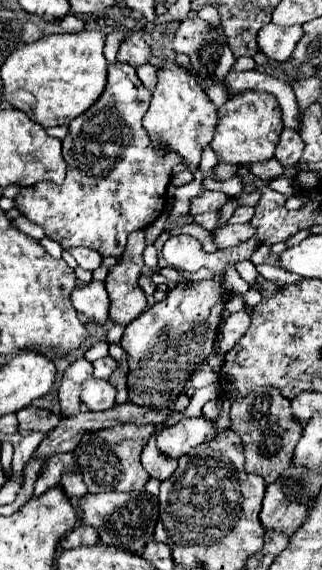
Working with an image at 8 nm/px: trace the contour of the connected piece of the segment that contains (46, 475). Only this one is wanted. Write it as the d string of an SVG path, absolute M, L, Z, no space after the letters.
M55 454L51 456L49 460L43 462L43 468L37 476L37 482L35 482L35 490L33 490L33 498L41 496L45 490L49 490L51 486L55 486L59 480L61 480L61 474L63 474L63 466L65 470L77 470L77 464L75 464L75 458L69 454Z

